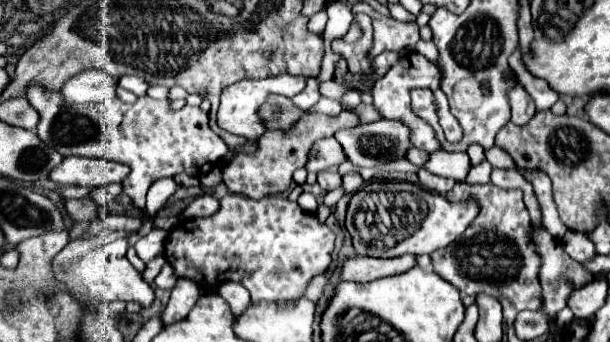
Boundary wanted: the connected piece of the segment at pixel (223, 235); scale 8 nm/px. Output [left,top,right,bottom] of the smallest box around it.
[165,193,335,301]

